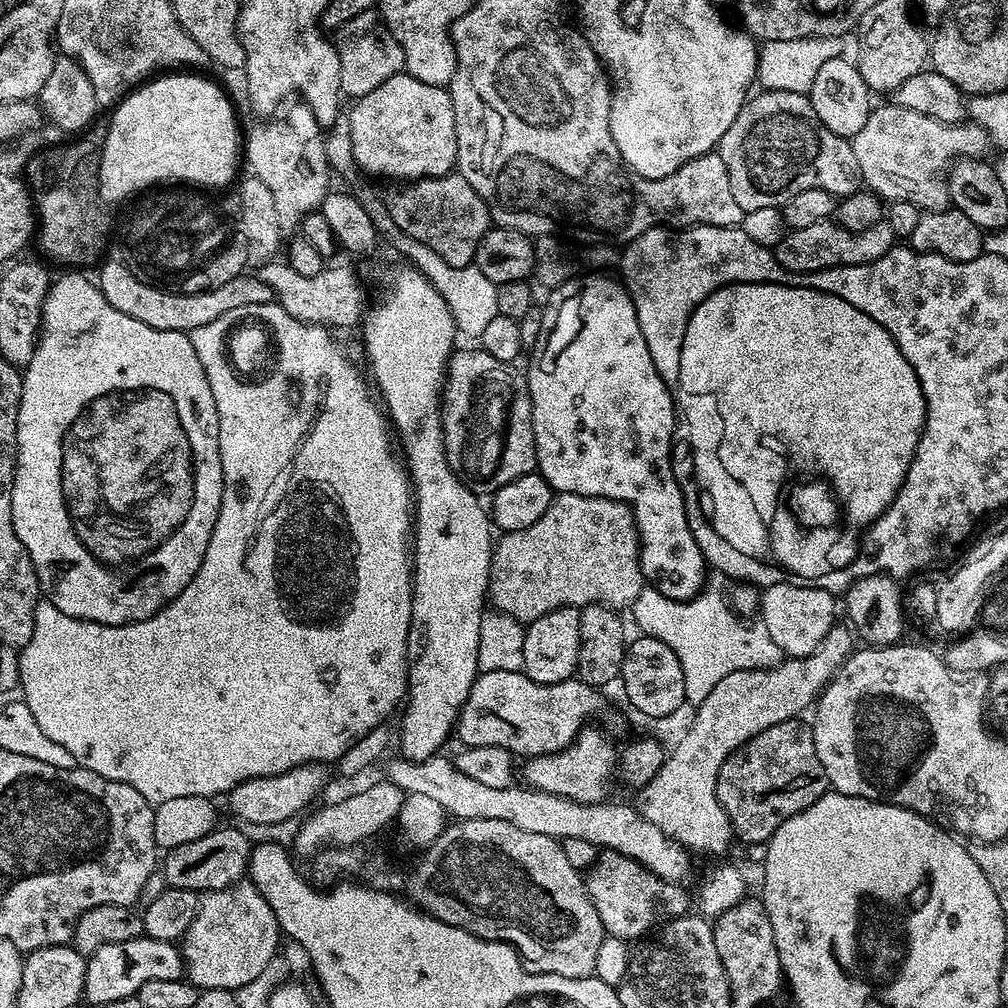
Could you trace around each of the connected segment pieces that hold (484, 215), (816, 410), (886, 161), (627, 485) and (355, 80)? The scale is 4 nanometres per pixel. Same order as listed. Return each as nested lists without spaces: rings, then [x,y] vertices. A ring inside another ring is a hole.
[[[459,174],[435,176],[425,180],[400,182],[382,196],[385,206],[394,218],[394,226],[410,238],[430,246],[450,266],[466,266],[473,263],[478,250],[478,242],[493,227],[494,221],[486,202],[478,198],[474,186]]]
[[[746,285],[729,288],[728,291],[720,292],[719,295],[713,296],[712,300],[708,300],[696,312],[695,320],[688,329],[687,340],[684,344],[683,355],[683,375],[684,375],[684,392],[702,392],[717,393],[717,400],[720,402],[720,409],[723,409],[726,416],[726,436],[730,440],[730,448],[732,444],[740,444],[740,448],[744,448],[744,452],[748,452],[748,456],[740,456],[740,448],[736,448],[736,456],[729,456],[727,462],[716,458],[716,444],[714,440],[706,442],[708,446],[704,448],[706,454],[698,454],[694,460],[701,465],[703,470],[709,470],[709,479],[702,482],[702,511],[708,517],[712,526],[718,526],[718,535],[723,540],[730,542],[730,546],[735,546],[741,554],[750,554],[751,556],[763,557],[764,552],[770,554],[778,554],[778,550],[774,550],[774,544],[768,544],[770,538],[774,538],[774,532],[768,534],[768,526],[770,526],[770,516],[778,515],[778,506],[776,503],[780,500],[780,491],[784,488],[784,483],[788,480],[788,472],[792,475],[793,482],[790,484],[792,492],[802,490],[802,488],[810,488],[811,483],[820,480],[819,475],[823,477],[835,495],[839,503],[839,507],[847,515],[852,512],[850,522],[854,520],[869,520],[872,524],[872,516],[876,516],[876,512],[880,512],[880,508],[884,508],[884,504],[888,504],[888,496],[892,496],[892,492],[896,492],[896,484],[900,484],[900,476],[904,476],[904,468],[908,468],[908,456],[912,456],[912,448],[916,448],[916,432],[920,432],[920,419],[924,417],[924,395],[922,394],[922,386],[918,382],[918,378],[914,374],[914,370],[910,366],[910,362],[906,362],[906,358],[902,354],[902,350],[894,342],[894,338],[890,338],[890,334],[882,326],[878,326],[878,322],[874,322],[874,318],[870,318],[866,314],[862,314],[862,310],[858,310],[854,306],[850,306],[850,302],[842,302],[842,298],[838,298],[834,294],[826,294],[822,290],[797,291],[791,289],[790,285],[764,285],[758,286]],[[815,468],[821,474],[811,474]],[[752,484],[760,484],[760,488],[768,488],[768,496],[760,496],[760,500],[756,500],[756,496],[752,496]]]
[[[888,102],[881,106],[873,107],[872,113],[866,118],[866,126],[862,126],[862,130],[858,130],[858,134],[850,137],[852,142],[852,149],[854,155],[858,158],[858,166],[860,167],[861,181],[871,191],[875,192],[877,196],[884,202],[891,202],[897,200],[898,202],[914,202],[914,206],[918,206],[924,212],[939,212],[949,207],[950,199],[948,197],[948,170],[961,158],[980,158],[985,155],[984,151],[990,148],[990,141],[988,139],[988,132],[982,126],[973,124],[971,122],[961,122],[958,124],[943,124],[934,118],[930,118],[926,114],[914,114],[914,110],[906,110],[899,108],[895,102]]]
[[[581,274],[575,280],[567,280],[560,288],[551,289],[548,305],[542,308],[542,335],[537,339],[536,347],[531,349],[530,356],[532,361],[528,364],[528,372],[526,368],[526,379],[528,381],[528,393],[530,394],[530,402],[532,403],[532,425],[534,426],[534,442],[536,443],[536,466],[541,476],[546,478],[546,482],[556,492],[573,492],[574,494],[582,494],[583,496],[597,496],[598,498],[610,498],[617,500],[623,504],[627,504],[632,510],[632,517],[636,520],[636,532],[640,535],[640,569],[645,576],[648,572],[680,572],[680,580],[706,580],[706,565],[704,563],[704,555],[702,550],[698,550],[698,542],[694,542],[694,534],[690,534],[690,526],[688,525],[688,512],[685,508],[683,491],[680,489],[679,482],[675,480],[673,470],[674,459],[672,459],[672,435],[677,435],[678,423],[677,413],[672,396],[667,390],[666,382],[662,382],[662,378],[658,378],[658,370],[654,370],[654,361],[650,359],[650,350],[646,350],[646,338],[642,338],[642,330],[638,326],[638,318],[634,314],[634,302],[628,296],[628,290],[624,287],[619,279],[611,280],[608,274]]]
[[[369,10],[346,21],[335,33],[334,43],[338,62],[340,63],[340,90],[345,97],[359,98],[370,94],[386,78],[394,78],[394,74],[405,71],[402,46],[398,46],[398,38],[390,34],[383,19],[375,11]]]

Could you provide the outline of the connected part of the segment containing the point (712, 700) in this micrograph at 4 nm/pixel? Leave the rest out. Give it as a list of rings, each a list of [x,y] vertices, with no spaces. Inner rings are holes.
[[[832,627],[821,642],[821,646],[812,656],[785,658],[776,668],[759,668],[758,670],[734,670],[734,674],[726,674],[702,703],[695,705],[696,713],[688,724],[688,732],[680,736],[680,741],[665,755],[662,770],[654,774],[654,778],[645,788],[639,789],[640,804],[638,811],[654,824],[662,834],[676,840],[689,853],[701,852],[704,856],[720,856],[728,848],[728,843],[733,843],[732,827],[726,810],[722,810],[722,802],[718,802],[716,787],[718,786],[718,770],[722,762],[734,750],[738,750],[750,738],[754,738],[762,730],[774,726],[778,722],[797,719],[801,714],[815,705],[819,695],[823,692],[829,680],[835,676],[836,671],[844,664],[845,660],[854,651],[854,636],[847,627]]]

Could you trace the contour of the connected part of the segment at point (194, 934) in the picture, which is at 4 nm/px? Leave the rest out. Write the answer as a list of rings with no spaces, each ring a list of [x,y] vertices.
[[[237,882],[230,888],[217,892],[206,892],[200,896],[198,914],[194,922],[190,922],[190,930],[186,930],[182,941],[182,955],[186,976],[197,988],[226,988],[235,990],[254,982],[271,960],[277,959],[276,947],[282,941],[280,924],[274,918],[274,910],[270,910],[270,902],[262,898],[262,894],[251,882]]]

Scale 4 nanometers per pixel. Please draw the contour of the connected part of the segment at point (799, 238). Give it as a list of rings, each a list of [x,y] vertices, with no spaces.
[[[835,219],[814,222],[814,226],[802,226],[789,231],[784,241],[774,249],[776,260],[791,272],[817,272],[834,266],[865,264],[882,258],[897,243],[898,237],[886,222],[870,226],[861,232],[843,228]]]

